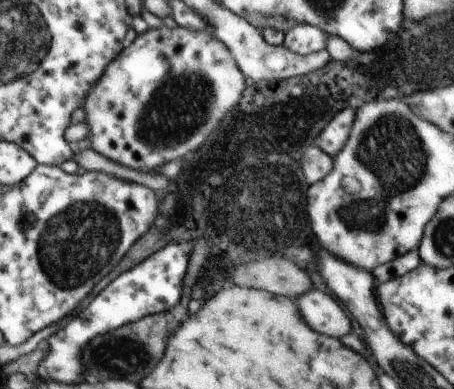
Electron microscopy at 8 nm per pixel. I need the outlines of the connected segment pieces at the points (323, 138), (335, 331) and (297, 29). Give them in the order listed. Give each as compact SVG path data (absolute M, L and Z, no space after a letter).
M344 108L342 112L336 114L330 124L320 133L320 136L314 140L314 145L320 148L322 152L330 154L332 157L336 156L338 150L342 150L342 146L346 144L355 118L356 110Z
M314 288L296 300L296 306L312 330L328 336L344 336L350 332L350 320L342 306L326 292Z
M297 24L285 32L283 45L294 54L308 55L320 52L327 46L329 35L324 34L320 28L309 24Z

